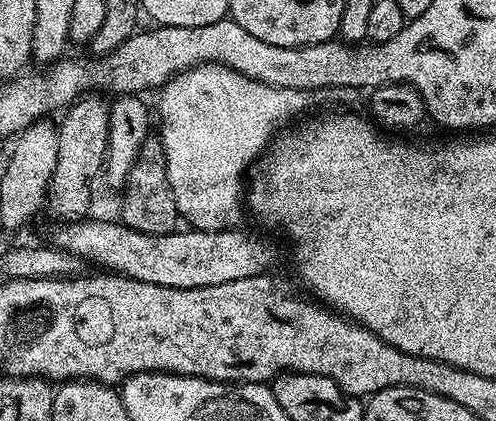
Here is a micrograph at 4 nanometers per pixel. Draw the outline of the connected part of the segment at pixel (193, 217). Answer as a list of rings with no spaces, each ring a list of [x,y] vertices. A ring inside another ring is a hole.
[[[217,62],[191,66],[181,74],[175,74],[169,82],[164,83],[159,94],[160,122],[164,127],[158,131],[158,137],[164,146],[166,176],[170,180],[177,215],[183,221],[185,218],[188,221],[185,223],[194,230],[226,230],[235,227],[239,223],[236,221],[240,218],[242,195],[246,190],[245,178],[250,167],[269,149],[274,132],[285,125],[283,122],[291,114],[307,108],[309,95],[302,90],[277,88],[250,80]]]

